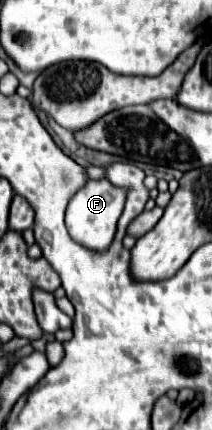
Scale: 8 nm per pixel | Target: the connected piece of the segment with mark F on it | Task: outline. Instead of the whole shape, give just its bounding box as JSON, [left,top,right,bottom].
[65,180,125,252]

